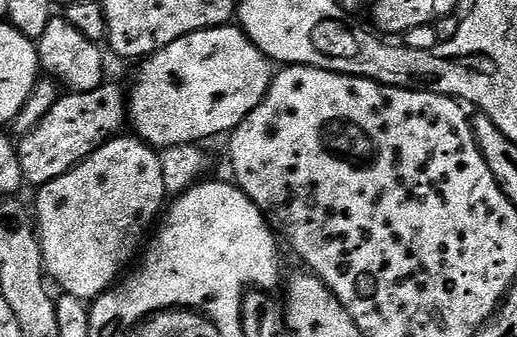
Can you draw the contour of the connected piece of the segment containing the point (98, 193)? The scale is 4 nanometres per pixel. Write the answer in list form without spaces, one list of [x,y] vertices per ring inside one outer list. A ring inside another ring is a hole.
[[[124,135],[103,141],[82,163],[76,164],[69,172],[54,178],[50,183],[39,185],[37,191],[40,193],[36,196],[36,208],[34,204],[34,220],[38,225],[44,271],[51,279],[52,276],[56,279],[61,293],[85,302],[95,300],[121,279],[122,273],[133,263],[132,255],[141,251],[144,231],[153,227],[169,195],[162,178],[160,152],[135,135]]]

